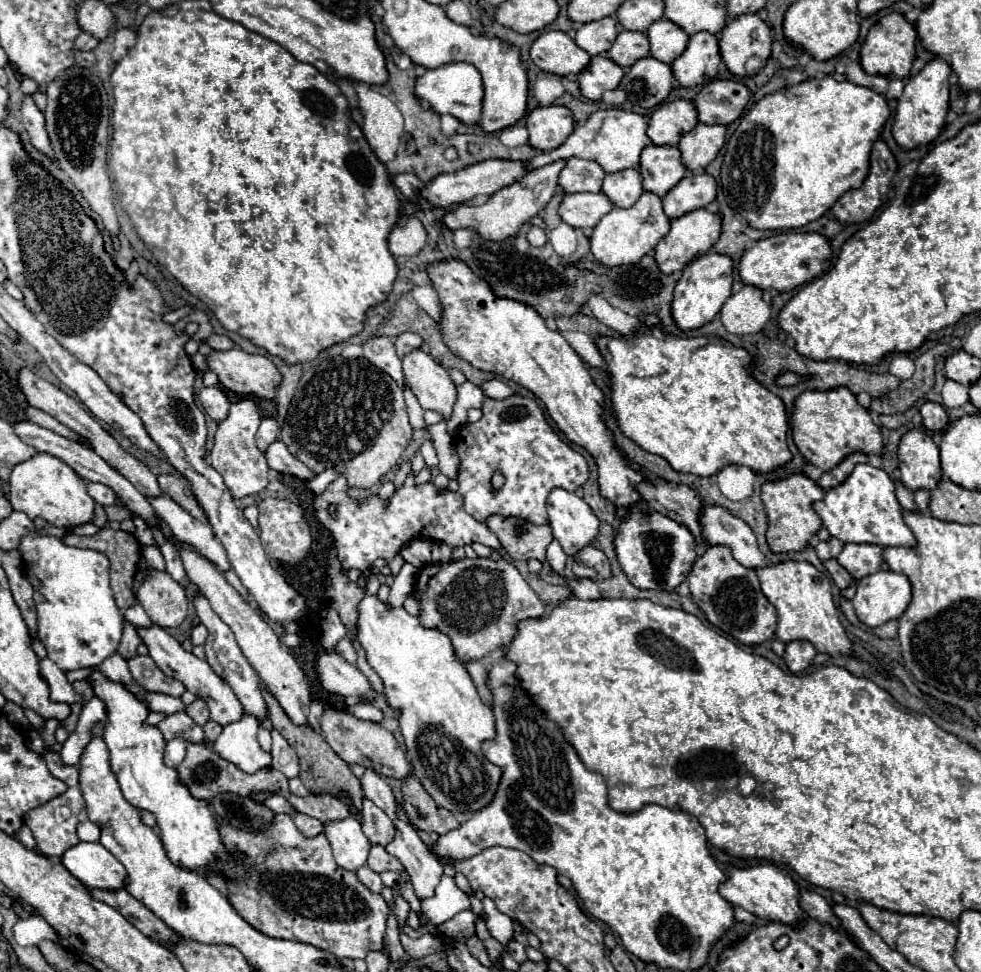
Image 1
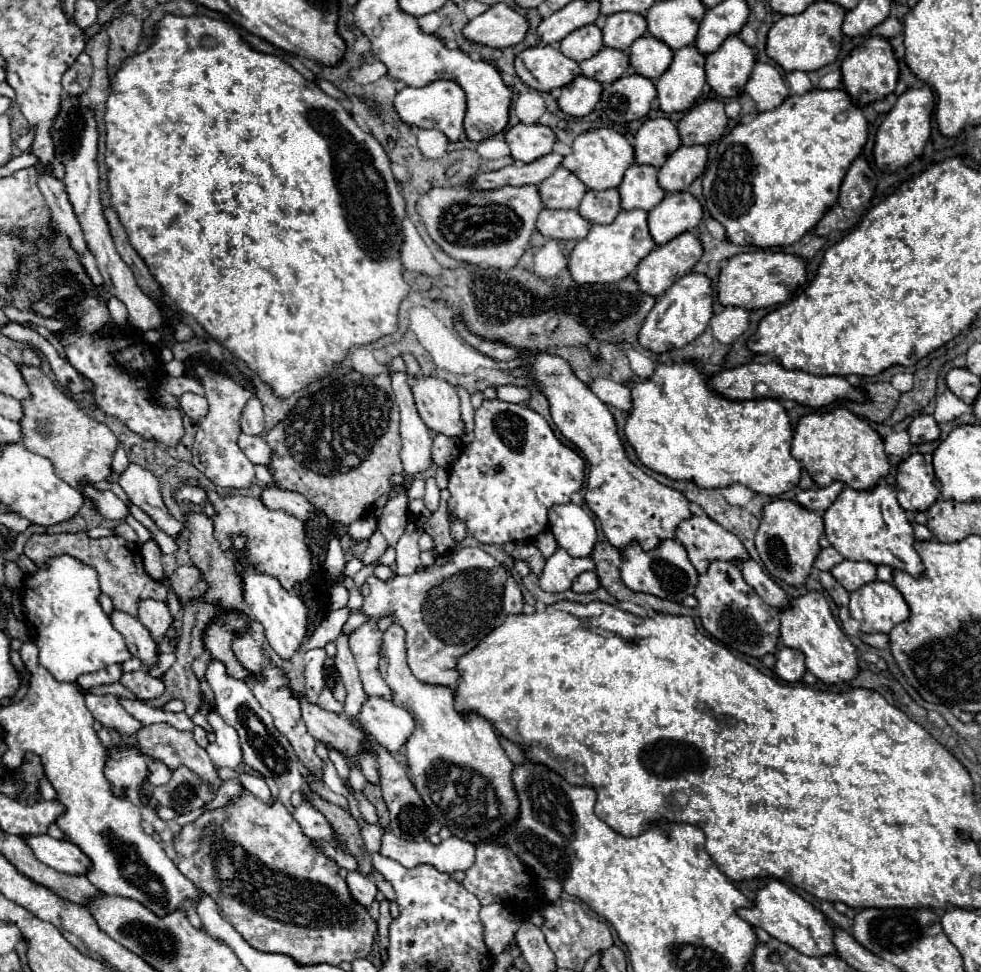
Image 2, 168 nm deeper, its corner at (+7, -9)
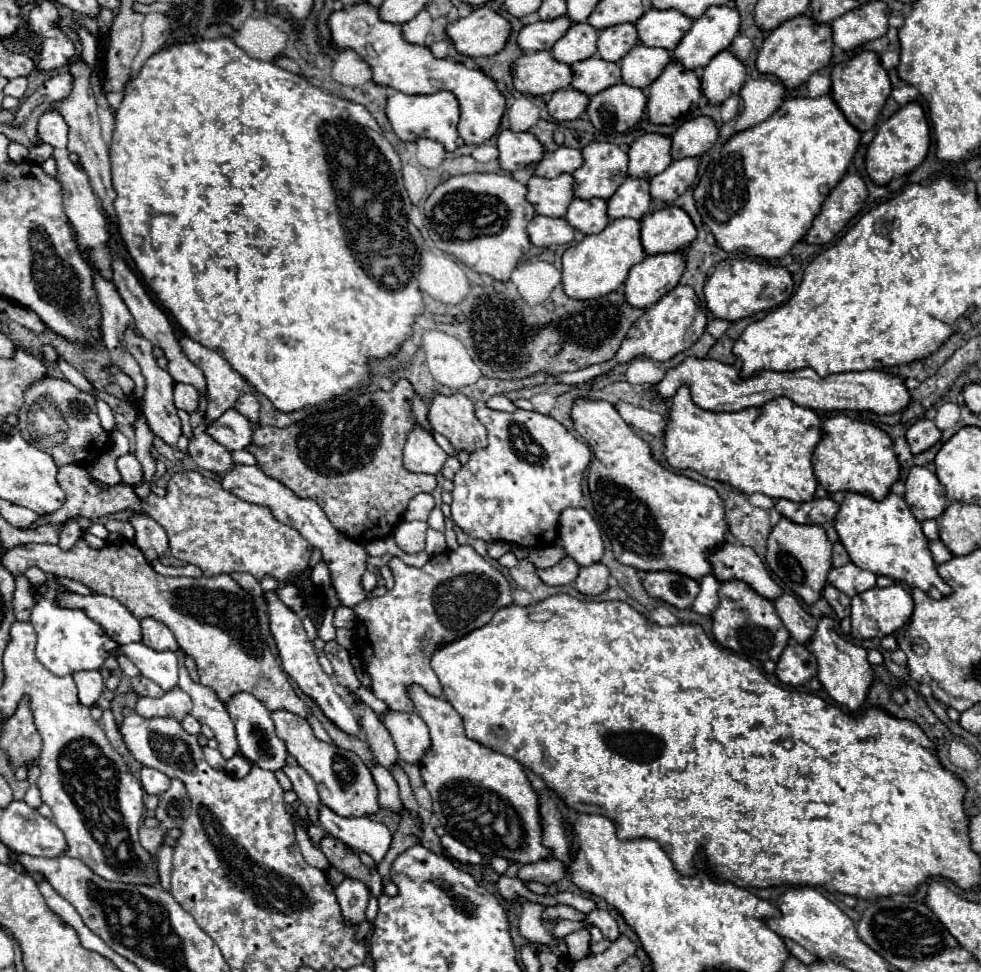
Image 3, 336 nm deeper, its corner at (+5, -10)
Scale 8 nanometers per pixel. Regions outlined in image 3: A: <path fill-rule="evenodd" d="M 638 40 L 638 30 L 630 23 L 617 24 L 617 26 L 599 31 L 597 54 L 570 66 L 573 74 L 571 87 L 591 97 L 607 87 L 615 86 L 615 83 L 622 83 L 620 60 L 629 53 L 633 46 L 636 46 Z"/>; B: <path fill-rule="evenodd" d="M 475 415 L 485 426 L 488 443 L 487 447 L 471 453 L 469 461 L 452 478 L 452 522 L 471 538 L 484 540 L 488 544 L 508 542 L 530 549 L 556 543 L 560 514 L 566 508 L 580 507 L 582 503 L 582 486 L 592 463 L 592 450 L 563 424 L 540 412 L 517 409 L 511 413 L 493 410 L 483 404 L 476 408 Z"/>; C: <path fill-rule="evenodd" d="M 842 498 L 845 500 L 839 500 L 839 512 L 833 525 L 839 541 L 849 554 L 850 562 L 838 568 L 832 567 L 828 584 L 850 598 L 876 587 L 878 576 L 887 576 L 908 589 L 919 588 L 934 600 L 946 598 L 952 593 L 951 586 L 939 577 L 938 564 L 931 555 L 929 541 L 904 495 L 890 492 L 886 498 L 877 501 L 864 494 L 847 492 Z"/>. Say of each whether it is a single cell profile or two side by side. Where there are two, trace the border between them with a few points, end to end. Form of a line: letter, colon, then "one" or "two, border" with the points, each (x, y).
A: two, border (597, 53), (608, 61), (617, 61), (619, 63)
B: one
C: two, border (850, 562), (852, 561), (877, 576)

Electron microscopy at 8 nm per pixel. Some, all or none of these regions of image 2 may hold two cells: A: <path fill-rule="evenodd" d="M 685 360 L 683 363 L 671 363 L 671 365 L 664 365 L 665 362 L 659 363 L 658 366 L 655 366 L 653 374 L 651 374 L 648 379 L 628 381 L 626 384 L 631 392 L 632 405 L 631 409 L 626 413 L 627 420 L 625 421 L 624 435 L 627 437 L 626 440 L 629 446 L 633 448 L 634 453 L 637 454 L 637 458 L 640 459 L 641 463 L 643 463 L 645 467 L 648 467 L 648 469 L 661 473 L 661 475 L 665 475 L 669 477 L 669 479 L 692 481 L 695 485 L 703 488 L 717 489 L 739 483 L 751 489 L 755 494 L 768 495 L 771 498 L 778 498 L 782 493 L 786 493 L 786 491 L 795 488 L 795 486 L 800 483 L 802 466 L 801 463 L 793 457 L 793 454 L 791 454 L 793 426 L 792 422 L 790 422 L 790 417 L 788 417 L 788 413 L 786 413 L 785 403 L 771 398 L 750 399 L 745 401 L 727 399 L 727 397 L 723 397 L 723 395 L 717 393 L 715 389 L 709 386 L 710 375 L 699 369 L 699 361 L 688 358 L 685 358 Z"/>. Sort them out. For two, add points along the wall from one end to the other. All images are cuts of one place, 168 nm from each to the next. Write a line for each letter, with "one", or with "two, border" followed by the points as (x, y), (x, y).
A: one

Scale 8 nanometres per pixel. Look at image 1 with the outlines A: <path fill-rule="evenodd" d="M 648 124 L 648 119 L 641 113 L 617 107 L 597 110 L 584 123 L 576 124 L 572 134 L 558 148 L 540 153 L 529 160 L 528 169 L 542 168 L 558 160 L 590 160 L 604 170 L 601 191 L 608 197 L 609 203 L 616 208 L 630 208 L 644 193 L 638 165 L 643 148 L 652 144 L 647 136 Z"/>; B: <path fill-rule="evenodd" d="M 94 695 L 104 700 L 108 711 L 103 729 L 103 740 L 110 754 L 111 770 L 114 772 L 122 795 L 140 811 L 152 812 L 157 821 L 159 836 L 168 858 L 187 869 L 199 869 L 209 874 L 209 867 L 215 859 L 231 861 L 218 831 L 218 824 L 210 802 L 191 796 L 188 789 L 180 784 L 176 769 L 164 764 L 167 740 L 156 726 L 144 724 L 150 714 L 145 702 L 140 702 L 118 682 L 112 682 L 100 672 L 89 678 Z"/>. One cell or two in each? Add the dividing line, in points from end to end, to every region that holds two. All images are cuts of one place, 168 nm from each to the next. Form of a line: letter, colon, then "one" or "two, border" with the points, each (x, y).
A: two, border (637, 167), (632, 166), (623, 170), (605, 173)
B: one

